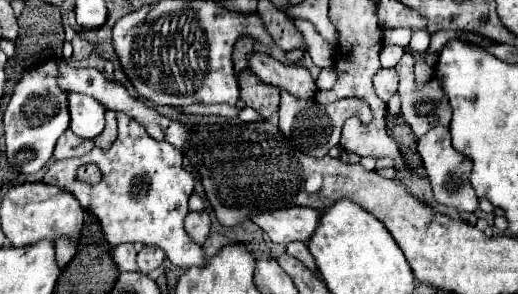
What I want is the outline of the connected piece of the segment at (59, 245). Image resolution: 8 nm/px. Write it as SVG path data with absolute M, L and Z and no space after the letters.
M60 238L60 240L54 244L56 264L58 264L60 268L64 268L64 266L72 260L72 256L76 254L76 246L78 246L78 242L70 242L70 240L66 240L66 238Z

